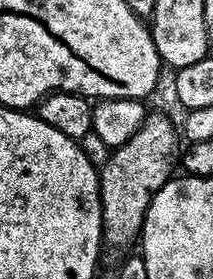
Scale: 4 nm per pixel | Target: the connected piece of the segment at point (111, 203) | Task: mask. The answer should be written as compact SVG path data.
M151 112L132 139L110 151L108 163L99 170L103 240L108 247L136 245L153 196L176 173L181 158L179 142L181 134L176 123L174 126L165 115Z

